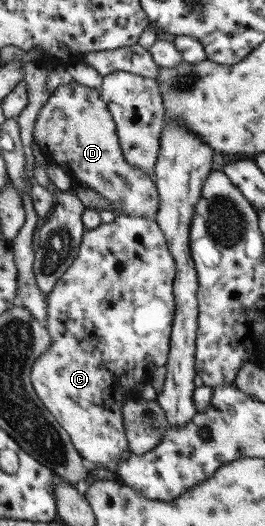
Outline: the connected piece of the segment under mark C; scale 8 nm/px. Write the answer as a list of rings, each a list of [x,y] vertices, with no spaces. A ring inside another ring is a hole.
[[[115,211],[114,214],[115,220],[111,223],[102,223],[98,228],[86,231],[81,242],[78,258],[73,262],[69,270],[62,275],[62,278],[58,279],[57,285],[54,286],[52,292],[46,296],[49,303],[49,311],[45,326],[50,330],[54,344],[50,347],[49,352],[46,352],[45,355],[40,356],[40,359],[36,360],[32,379],[34,389],[36,389],[38,397],[42,400],[45,408],[50,409],[57,421],[70,433],[74,446],[84,457],[84,460],[89,465],[106,467],[112,473],[118,474],[118,463],[122,461],[122,456],[129,452],[129,436],[127,435],[125,412],[122,407],[124,407],[124,403],[128,399],[140,396],[139,392],[136,391],[138,384],[151,382],[153,372],[158,367],[169,364],[173,326],[177,314],[177,301],[174,292],[175,279],[177,278],[177,261],[169,247],[165,232],[157,219],[129,215],[122,211]]]

